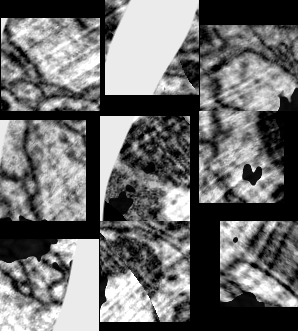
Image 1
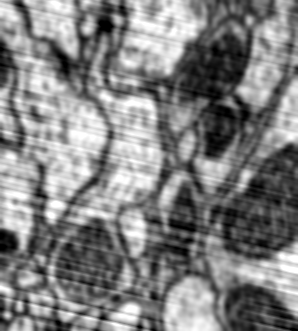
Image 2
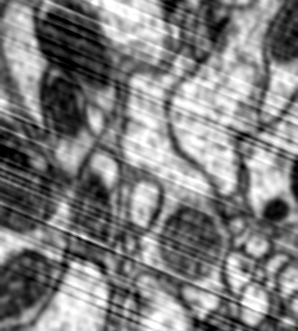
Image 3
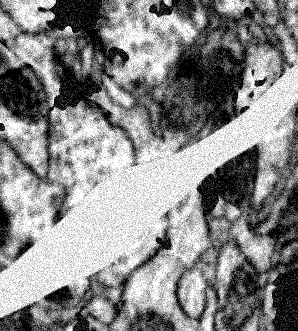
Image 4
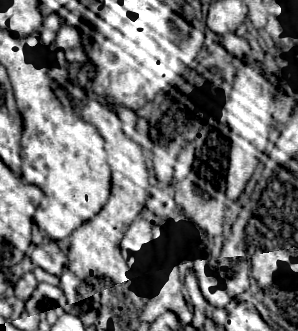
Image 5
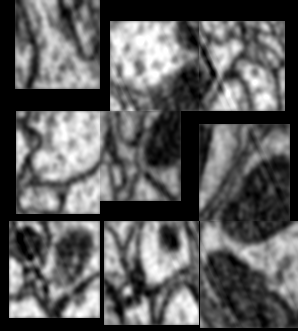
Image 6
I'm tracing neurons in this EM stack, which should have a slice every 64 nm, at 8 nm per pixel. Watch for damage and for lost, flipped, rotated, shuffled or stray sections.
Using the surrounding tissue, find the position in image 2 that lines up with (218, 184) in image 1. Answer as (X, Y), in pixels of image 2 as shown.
(43, 180)

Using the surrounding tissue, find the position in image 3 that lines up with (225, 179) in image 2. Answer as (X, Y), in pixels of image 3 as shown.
(53, 148)

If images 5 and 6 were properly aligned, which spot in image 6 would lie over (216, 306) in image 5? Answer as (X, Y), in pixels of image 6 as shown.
(154, 276)

